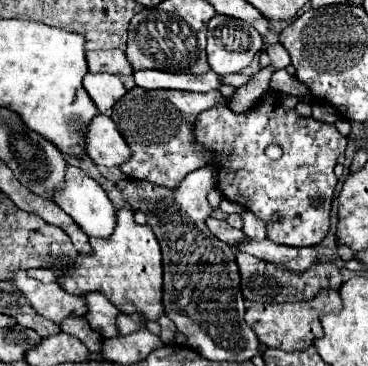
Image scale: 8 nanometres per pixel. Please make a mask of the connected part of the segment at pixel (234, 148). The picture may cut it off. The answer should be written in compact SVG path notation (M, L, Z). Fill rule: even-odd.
M265 96L257 102L255 108L243 114L235 114L227 106L215 106L211 110L201 112L195 122L195 140L197 144L203 144L205 148L215 150L215 158L211 164L219 166L217 188L221 186L221 192L225 198L245 206L247 210L251 210L265 222L271 220L271 214L281 216L279 224L267 226L269 240L277 244L287 244L287 246L315 246L325 238L325 234L329 232L329 212L331 212L333 188L337 184L333 168L337 164L339 154L343 152L343 146L347 146L347 138L341 136L333 124L319 122L313 118L299 118L293 110L283 114L277 100L273 96ZM269 144L281 146L283 156L279 160L271 160L265 156L265 148ZM315 196L323 198L321 206L313 206Z

